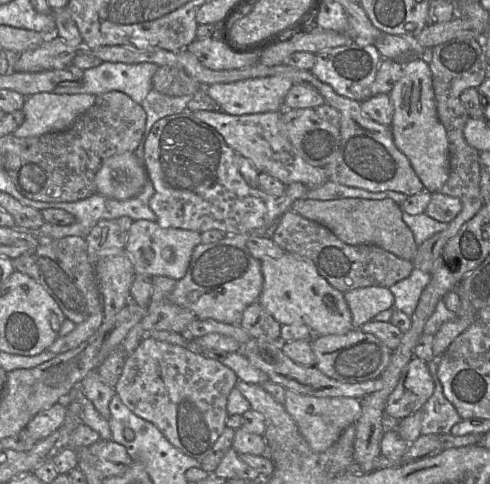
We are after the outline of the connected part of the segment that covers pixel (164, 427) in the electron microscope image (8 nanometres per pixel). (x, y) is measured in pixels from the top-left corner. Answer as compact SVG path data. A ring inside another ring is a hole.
M145 335L137 348L127 355L115 392L132 413L155 425L175 448L200 463L226 428L228 396L237 381L231 369L193 348Z

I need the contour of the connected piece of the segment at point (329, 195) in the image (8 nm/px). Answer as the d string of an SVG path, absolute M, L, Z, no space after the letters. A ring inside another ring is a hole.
M329 179L318 188L309 190L308 193L306 194L306 198L317 200L334 200L339 198L352 198L352 197L373 200L390 198L400 205L403 201L406 200L408 196L403 193L392 190L385 190L382 192L371 192L361 188L355 188L338 184Z

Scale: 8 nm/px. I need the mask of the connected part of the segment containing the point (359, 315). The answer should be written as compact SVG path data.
M368 286L343 293L352 314L354 328L360 328L378 313L394 305L394 295L385 287Z

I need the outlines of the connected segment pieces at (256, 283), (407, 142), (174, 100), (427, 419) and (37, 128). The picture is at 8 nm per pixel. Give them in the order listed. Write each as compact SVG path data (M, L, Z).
M262 226L249 233L226 234L221 240L197 245L186 274L177 281L170 300L189 309L197 318L240 325L244 310L258 300L264 283L261 261L250 253L247 239L250 234L266 236L267 227L270 226Z
M419 57L403 63L402 77L389 93L394 113L390 124L395 145L409 159L424 189L439 191L449 178L448 138L444 125L438 118L432 74L428 64Z
M153 89L148 93L141 103L147 114L146 127L141 143L134 151L134 154L141 162L144 161L145 140L154 123L163 117L178 114L187 110L187 104L191 98L192 95L169 96Z
M437 359L428 362L428 366L434 379L435 389L422 407L421 434L447 435L462 418L443 394L442 385L437 378Z
M36 93L26 97L23 108L25 120L12 134L19 138L39 136L69 129L91 106L97 96L88 93Z

